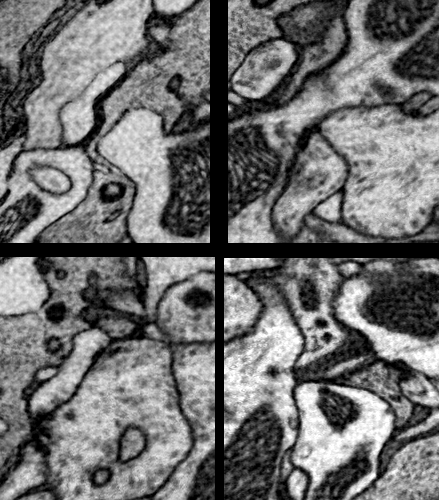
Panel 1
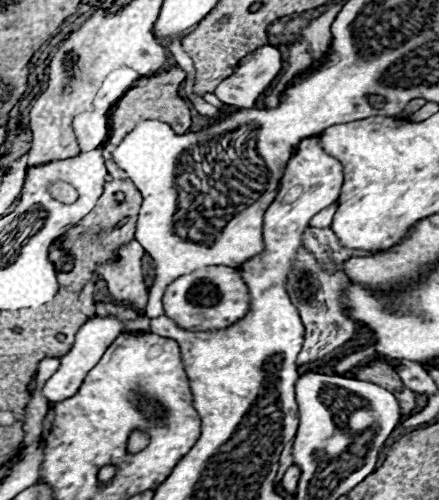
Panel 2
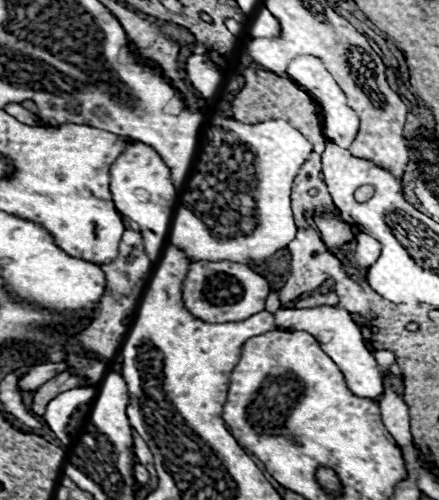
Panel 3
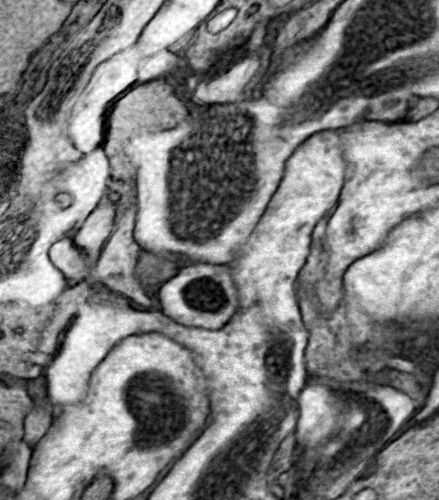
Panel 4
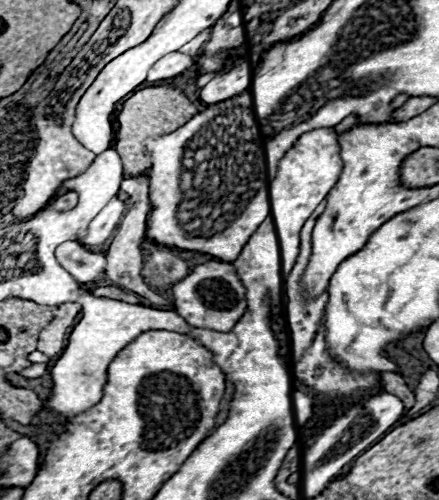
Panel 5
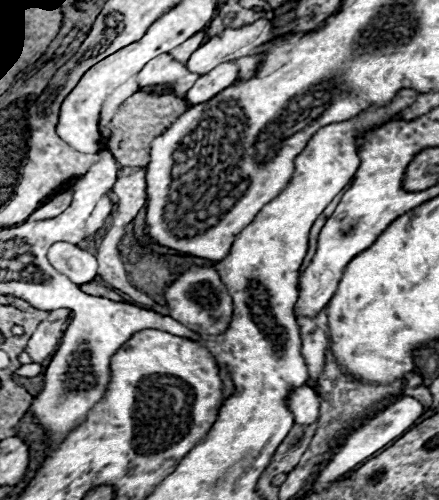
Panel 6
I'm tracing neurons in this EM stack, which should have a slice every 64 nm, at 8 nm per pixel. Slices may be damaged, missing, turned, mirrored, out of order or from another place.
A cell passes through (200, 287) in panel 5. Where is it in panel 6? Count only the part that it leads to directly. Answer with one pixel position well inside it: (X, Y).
(197, 299)

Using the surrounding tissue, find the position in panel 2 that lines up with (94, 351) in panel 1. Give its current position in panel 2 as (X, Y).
(99, 344)

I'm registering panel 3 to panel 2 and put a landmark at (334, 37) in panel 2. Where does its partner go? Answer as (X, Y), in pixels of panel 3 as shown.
(116, 42)

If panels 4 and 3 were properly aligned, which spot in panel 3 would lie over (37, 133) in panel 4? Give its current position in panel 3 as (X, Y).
(394, 130)

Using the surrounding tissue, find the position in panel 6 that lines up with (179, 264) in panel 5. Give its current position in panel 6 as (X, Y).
(167, 265)

